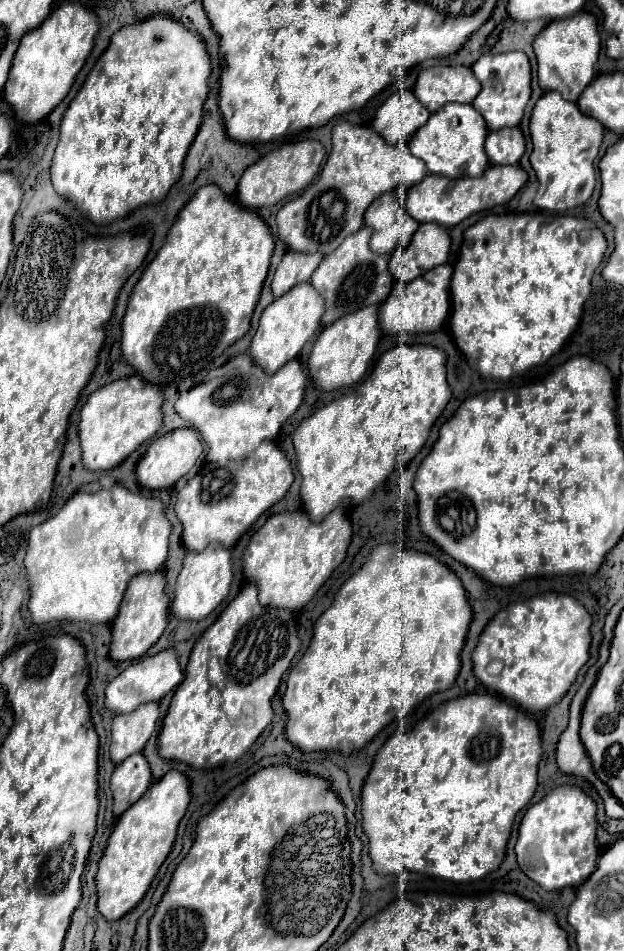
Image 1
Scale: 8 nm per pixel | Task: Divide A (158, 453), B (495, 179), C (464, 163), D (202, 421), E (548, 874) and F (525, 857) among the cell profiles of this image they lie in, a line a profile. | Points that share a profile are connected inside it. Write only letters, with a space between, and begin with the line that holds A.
A
B
C
D
E F

